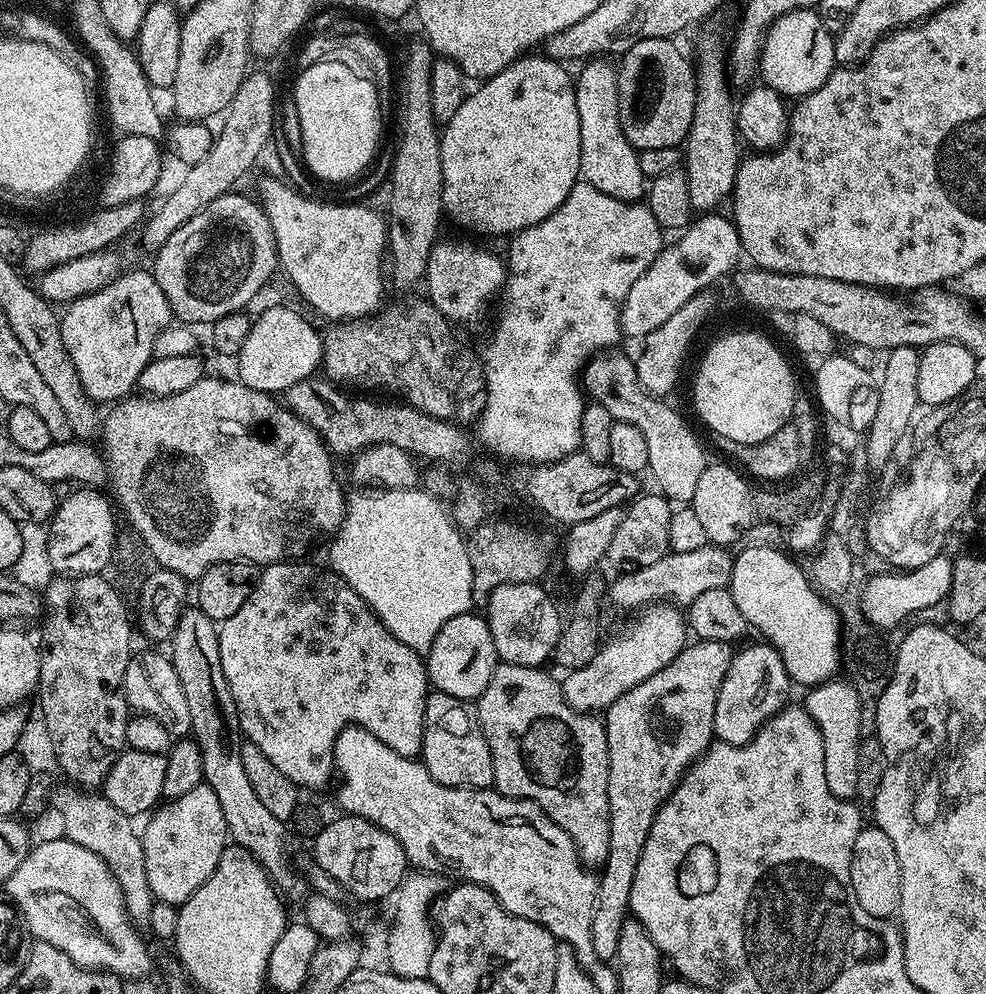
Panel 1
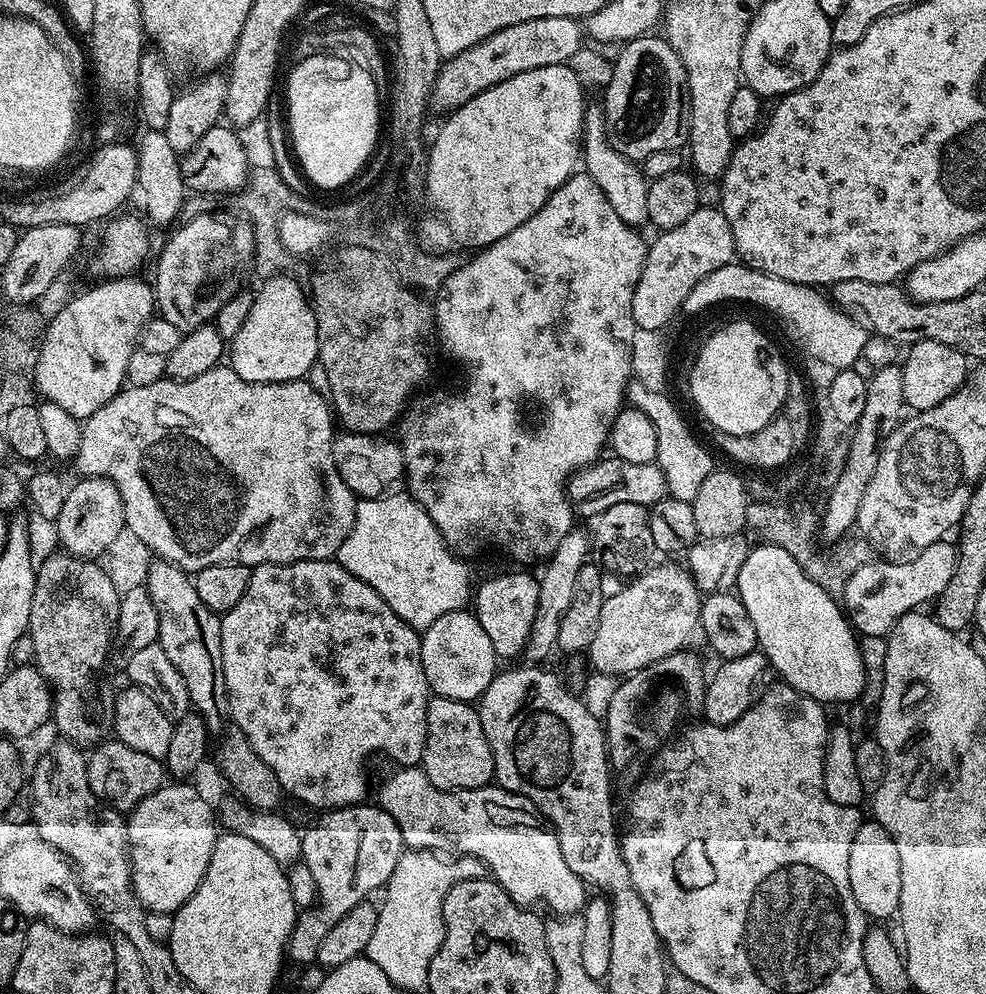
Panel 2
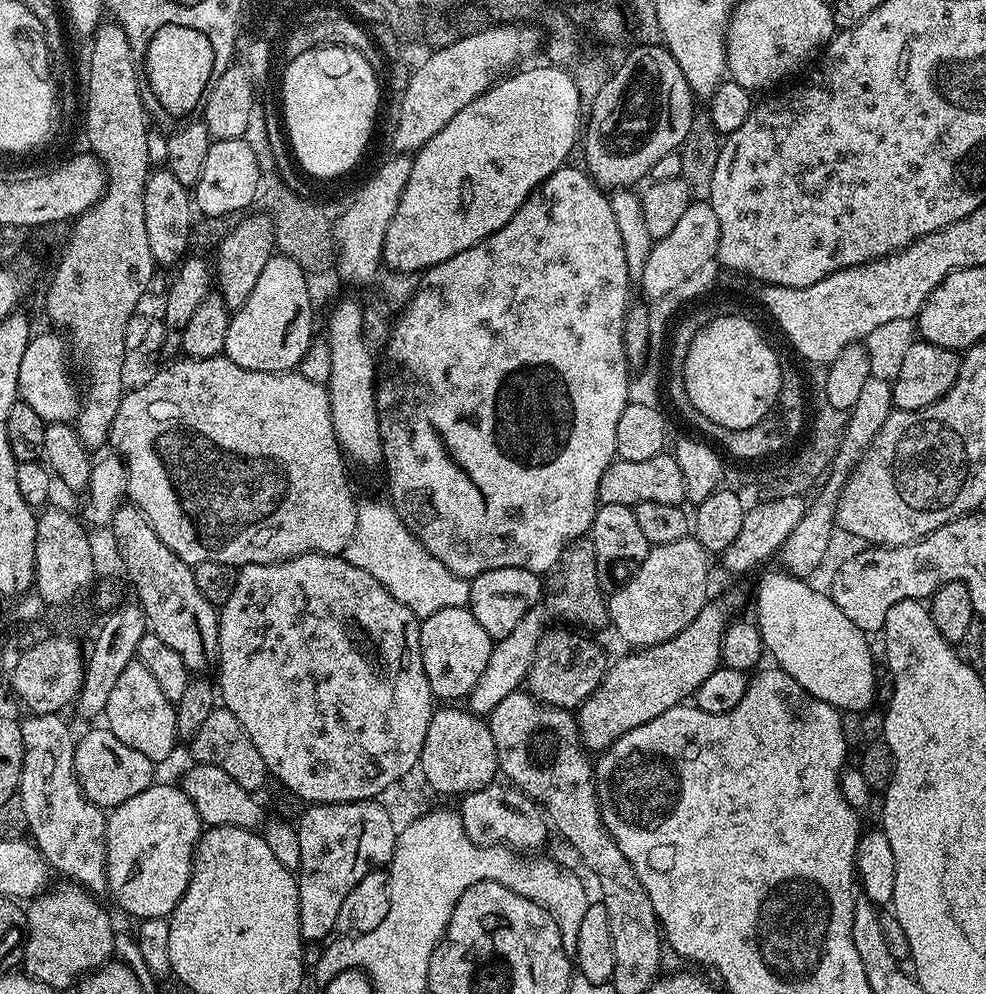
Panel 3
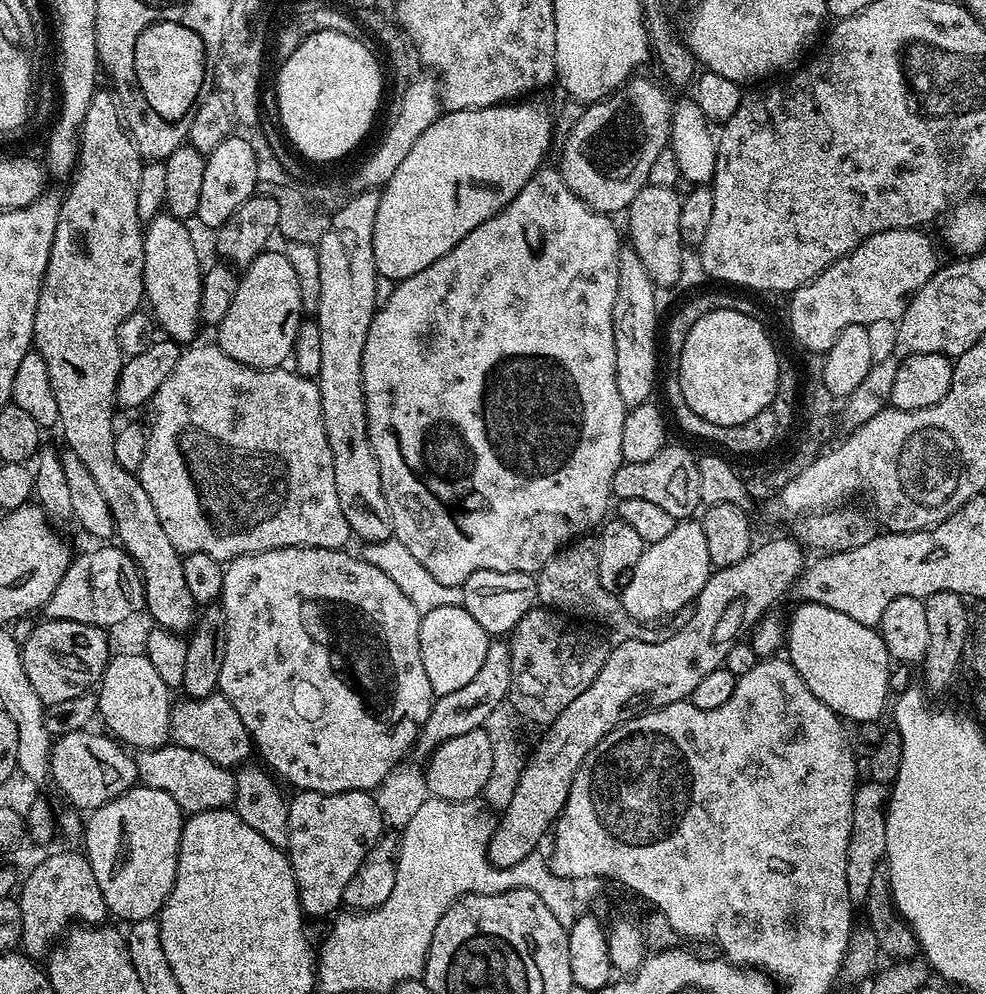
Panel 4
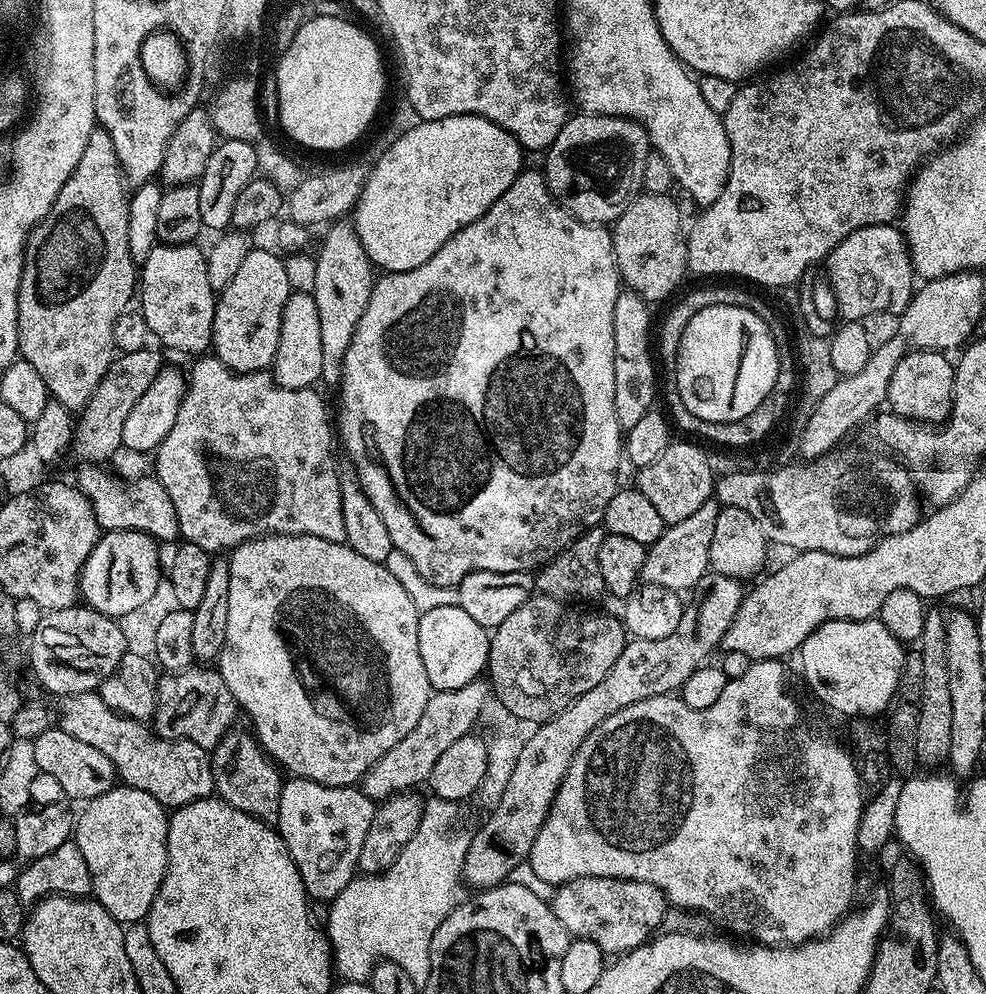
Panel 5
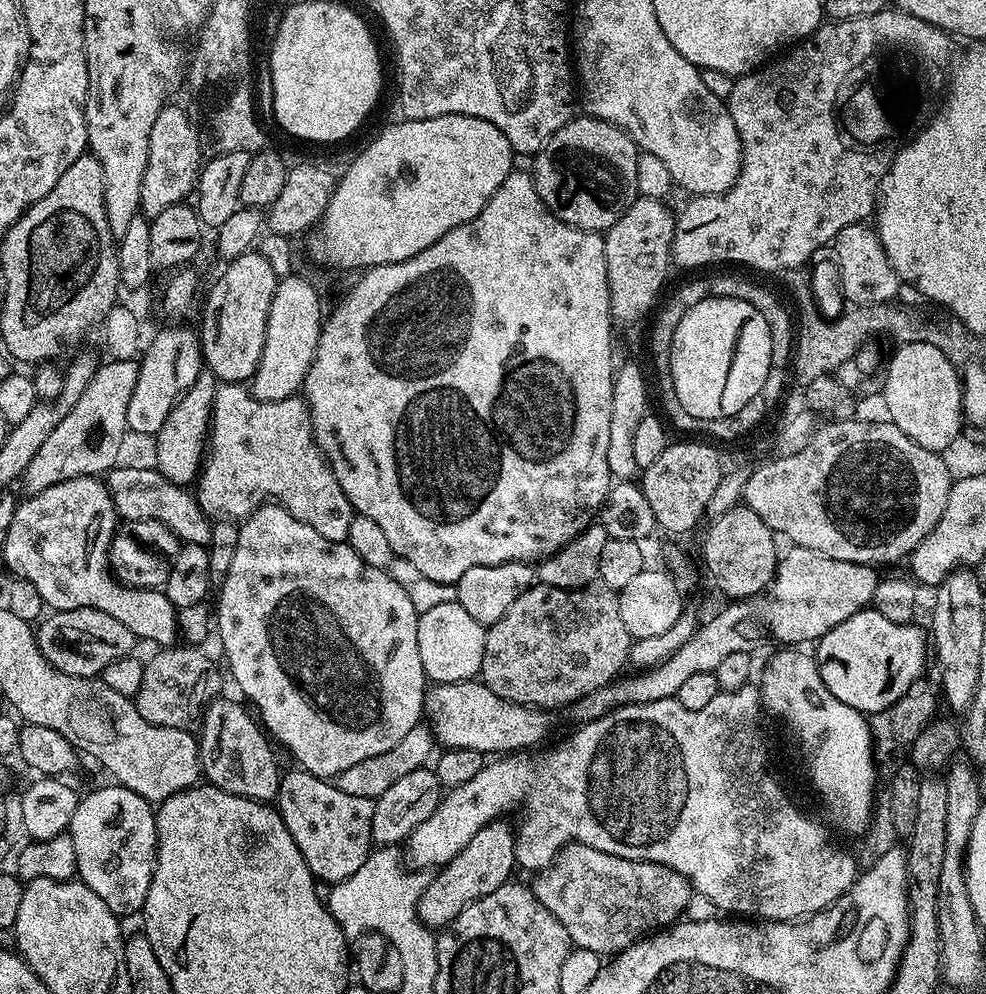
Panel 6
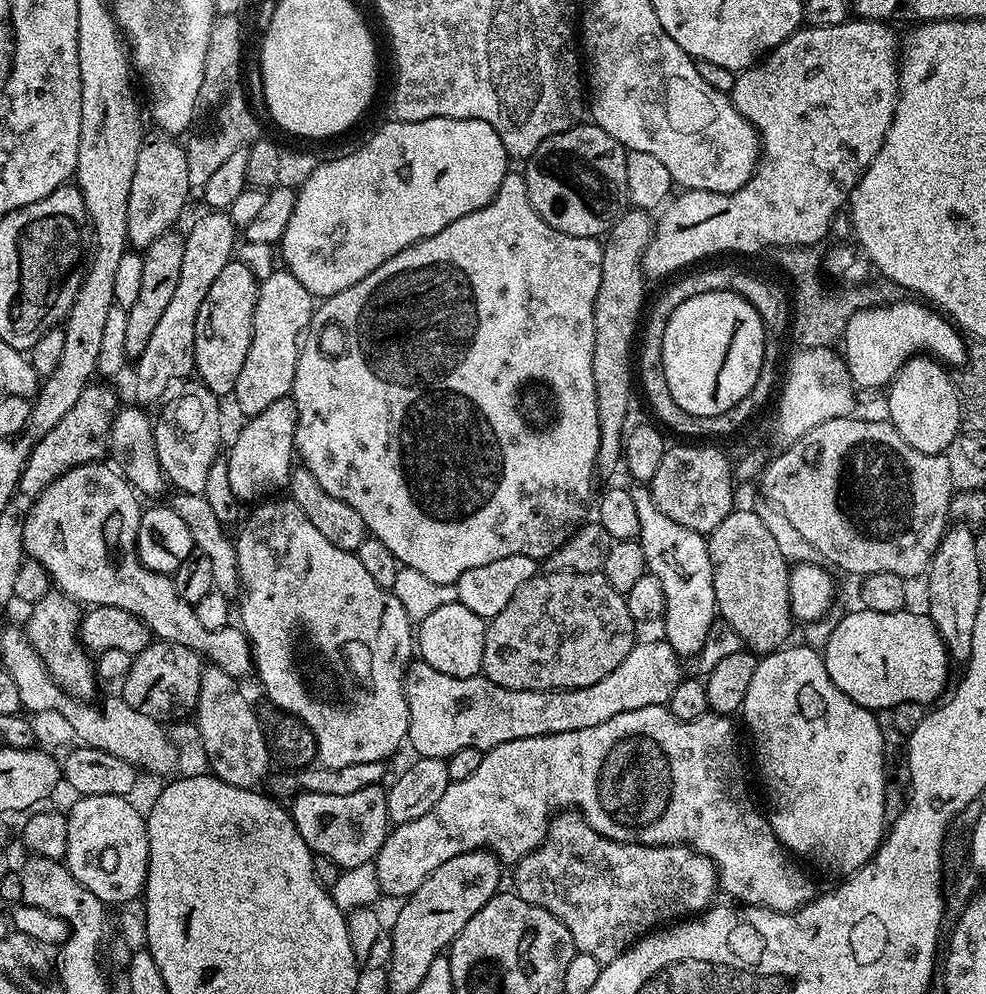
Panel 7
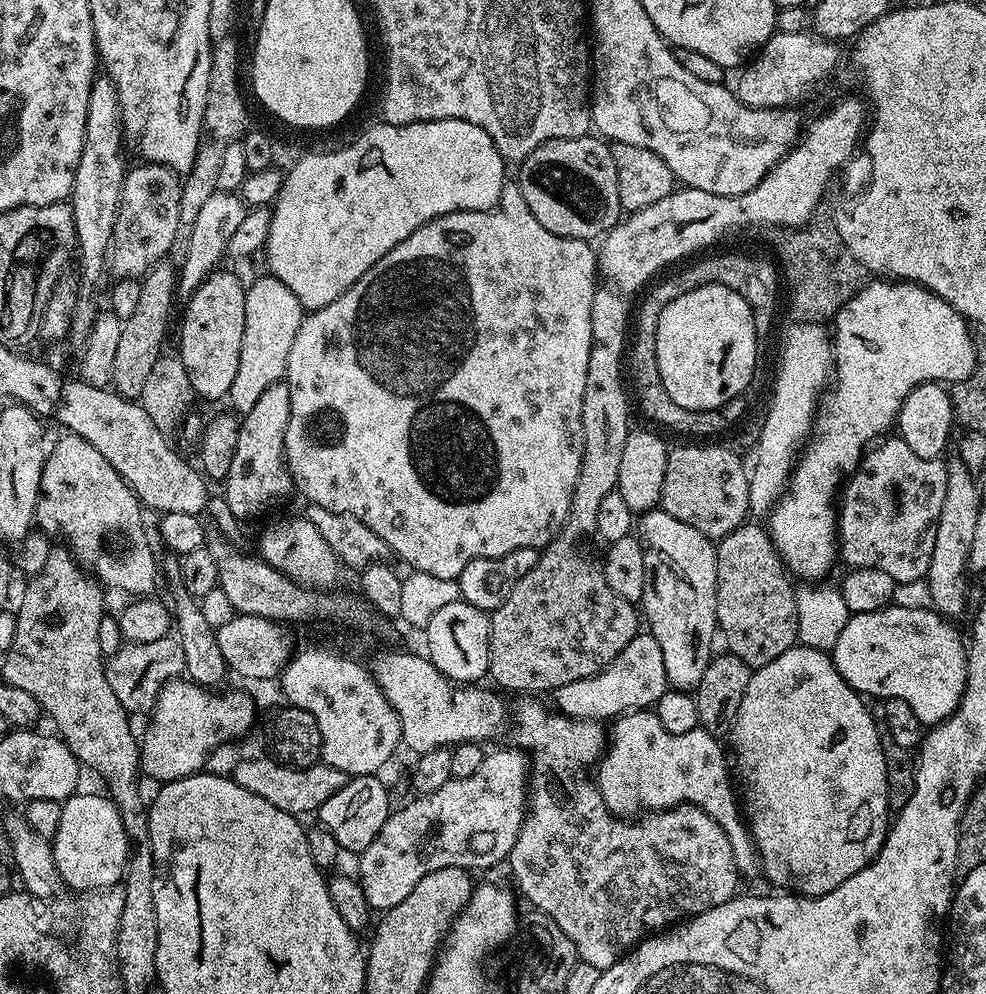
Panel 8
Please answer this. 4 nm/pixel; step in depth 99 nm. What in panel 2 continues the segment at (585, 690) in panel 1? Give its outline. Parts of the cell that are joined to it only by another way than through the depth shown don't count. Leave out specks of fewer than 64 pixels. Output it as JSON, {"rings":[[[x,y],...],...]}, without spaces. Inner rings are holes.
{"rings":[[[653,563],[647,570],[625,584],[628,585],[618,589],[613,596],[612,593],[605,595],[597,633],[586,651],[586,656],[596,663],[598,671],[605,672],[608,676],[616,676],[615,678],[623,678],[631,673],[641,672],[643,668],[649,668],[654,662],[681,651],[687,645],[684,643],[692,635],[697,635],[700,622],[702,593],[696,587],[691,572],[683,563]]]}

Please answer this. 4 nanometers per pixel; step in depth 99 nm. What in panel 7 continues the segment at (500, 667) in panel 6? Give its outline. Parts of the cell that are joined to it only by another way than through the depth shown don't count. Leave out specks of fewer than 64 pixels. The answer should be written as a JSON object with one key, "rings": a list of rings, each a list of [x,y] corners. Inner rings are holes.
{"rings":[[[541,571],[526,586],[520,587],[484,630],[484,649],[480,663],[482,674],[506,690],[561,692],[602,682],[615,670],[638,642],[638,621],[627,608],[625,593],[614,590],[603,571],[592,573]]]}

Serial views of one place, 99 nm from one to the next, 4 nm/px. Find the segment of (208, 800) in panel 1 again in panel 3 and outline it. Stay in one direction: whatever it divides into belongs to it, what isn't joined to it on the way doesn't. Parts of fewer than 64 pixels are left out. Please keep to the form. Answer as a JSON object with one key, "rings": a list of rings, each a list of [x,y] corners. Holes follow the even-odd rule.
{"rings":[[[153,782],[142,794],[126,798],[117,808],[107,813],[104,825],[104,853],[108,867],[108,892],[124,912],[136,916],[137,921],[168,918],[178,906],[192,873],[192,856],[202,835],[202,823],[194,802],[182,787]]]}

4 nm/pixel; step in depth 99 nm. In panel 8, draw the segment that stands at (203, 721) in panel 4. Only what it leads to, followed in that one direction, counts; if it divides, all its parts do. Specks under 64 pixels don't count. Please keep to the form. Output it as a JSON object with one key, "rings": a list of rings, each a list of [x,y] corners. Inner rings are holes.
{"rings":[[[171,635],[149,644],[125,643],[117,653],[104,660],[104,673],[106,682],[110,682],[110,690],[114,690],[118,702],[122,702],[126,711],[130,714],[151,713],[160,691],[172,680],[185,675],[182,646],[179,639]]]}

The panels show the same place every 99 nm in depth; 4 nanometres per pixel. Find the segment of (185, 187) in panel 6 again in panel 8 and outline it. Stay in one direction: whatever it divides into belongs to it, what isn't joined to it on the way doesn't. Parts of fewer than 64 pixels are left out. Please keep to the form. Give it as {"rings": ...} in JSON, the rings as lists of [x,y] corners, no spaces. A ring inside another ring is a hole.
{"rings":[[[147,162],[137,163],[137,168],[129,167],[124,174],[124,180],[120,183],[120,201],[118,202],[118,214],[114,218],[114,234],[108,247],[108,270],[116,278],[142,278],[155,264],[161,263],[171,253],[174,234],[178,234],[178,202],[180,201],[181,177],[173,172],[171,168],[161,164],[150,164]]]}

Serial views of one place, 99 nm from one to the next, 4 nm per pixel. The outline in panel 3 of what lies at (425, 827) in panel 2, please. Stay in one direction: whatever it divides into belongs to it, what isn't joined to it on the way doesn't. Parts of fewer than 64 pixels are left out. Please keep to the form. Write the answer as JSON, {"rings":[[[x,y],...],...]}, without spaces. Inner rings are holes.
{"rings":[[[493,782],[487,788],[469,792],[459,804],[458,811],[464,822],[464,829],[475,844],[501,843],[513,850],[540,850],[548,832],[550,833],[550,824],[545,813],[535,800],[524,795],[519,788]]]}

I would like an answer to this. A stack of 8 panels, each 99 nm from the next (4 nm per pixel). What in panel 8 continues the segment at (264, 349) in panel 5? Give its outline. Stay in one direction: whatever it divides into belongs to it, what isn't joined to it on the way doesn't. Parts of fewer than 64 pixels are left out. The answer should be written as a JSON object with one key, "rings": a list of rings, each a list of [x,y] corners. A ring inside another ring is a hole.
{"rings":[[[231,270],[211,272],[200,283],[198,290],[187,297],[184,318],[180,322],[180,351],[178,357],[189,375],[193,393],[204,400],[224,400],[233,385],[234,376],[238,371],[239,354],[242,349],[243,326],[245,325],[244,289]]]}

